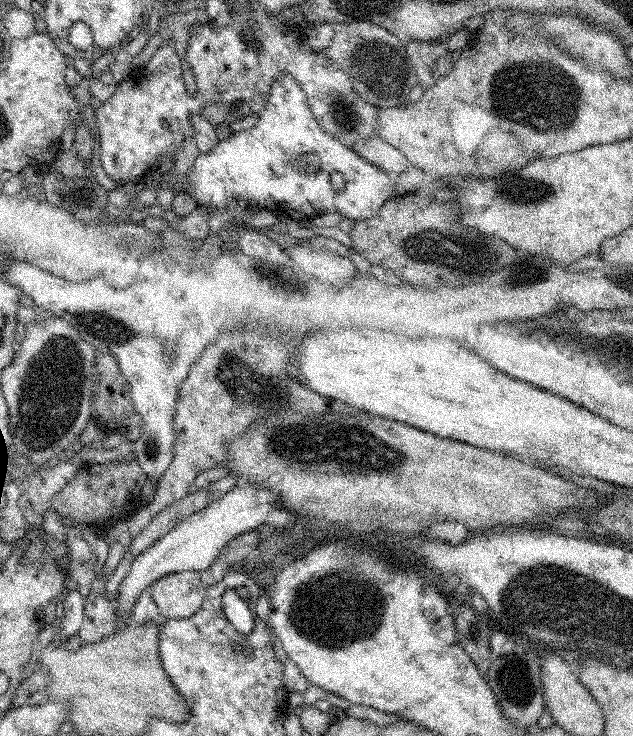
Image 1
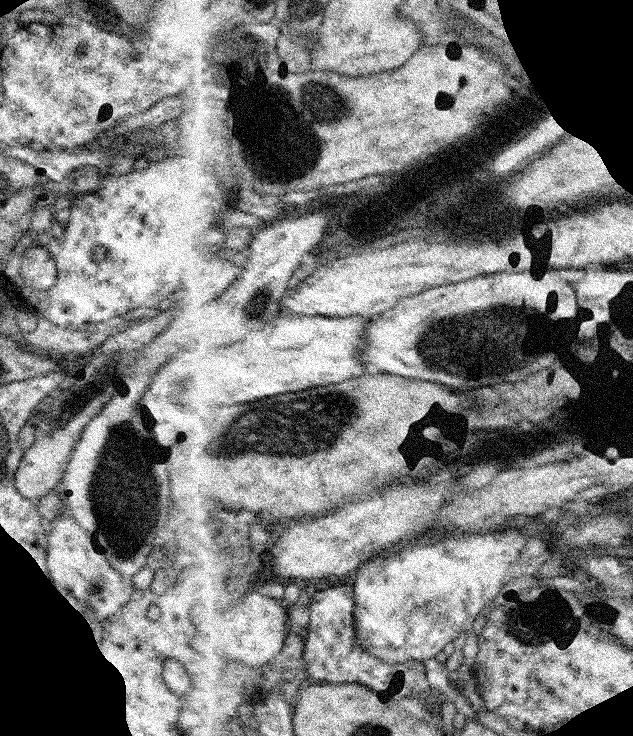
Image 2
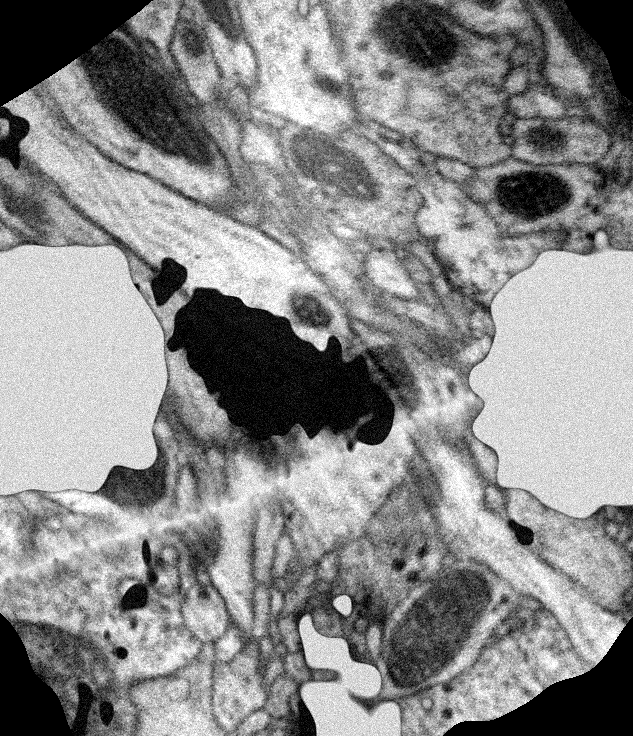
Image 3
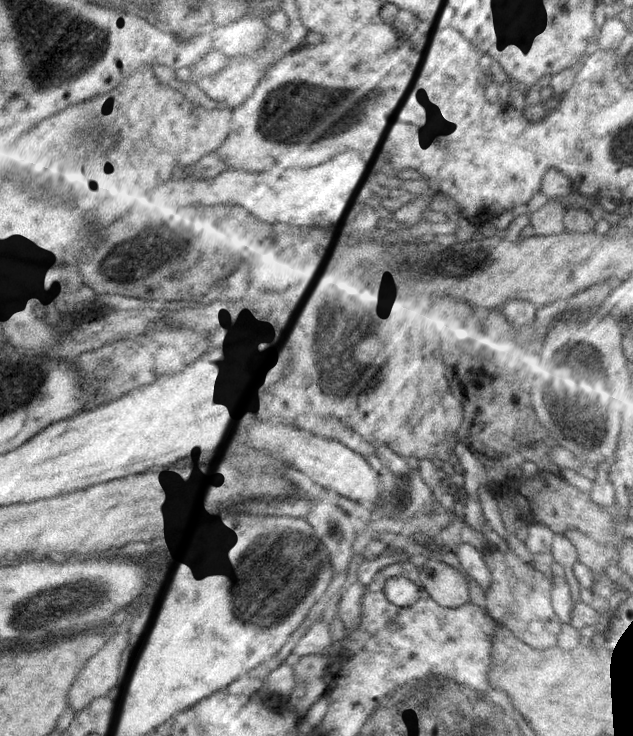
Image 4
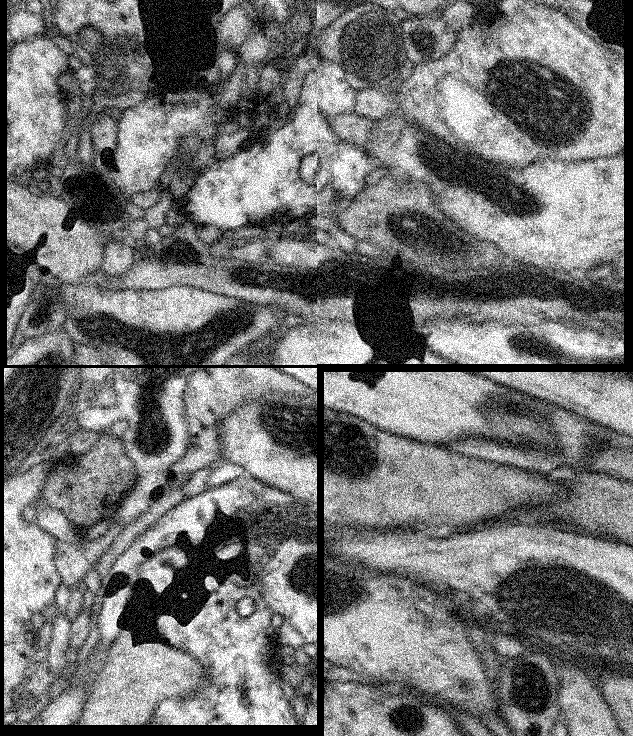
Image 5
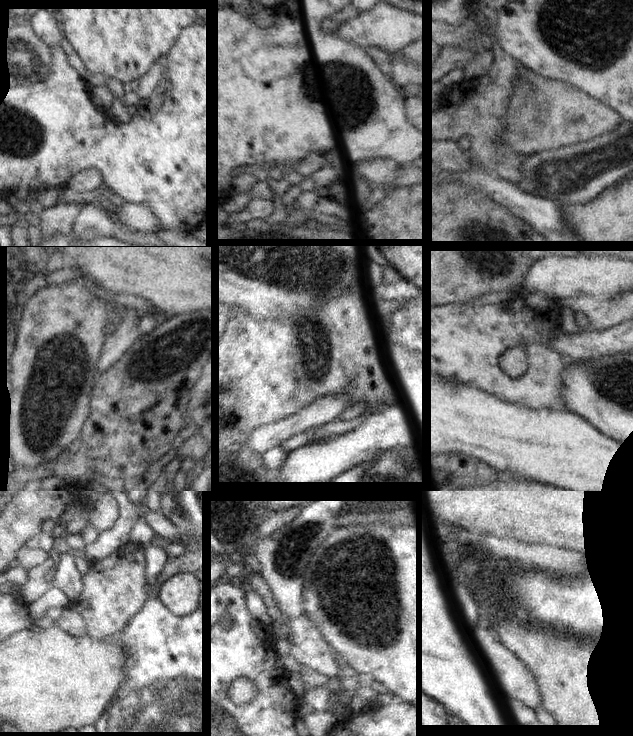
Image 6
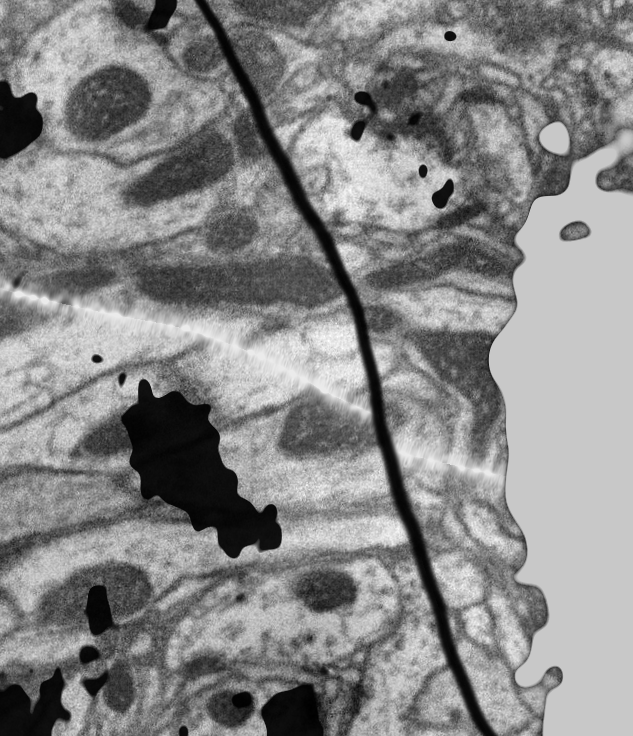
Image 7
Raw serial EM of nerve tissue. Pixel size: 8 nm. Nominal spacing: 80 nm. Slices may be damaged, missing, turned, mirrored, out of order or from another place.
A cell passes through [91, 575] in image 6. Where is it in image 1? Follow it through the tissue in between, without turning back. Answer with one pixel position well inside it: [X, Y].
[99, 621]

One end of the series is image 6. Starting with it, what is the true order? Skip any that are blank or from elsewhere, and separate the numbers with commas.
6, 4, 3, 1, 5, 7, 2

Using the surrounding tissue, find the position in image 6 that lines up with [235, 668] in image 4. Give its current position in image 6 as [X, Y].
[388, 677]

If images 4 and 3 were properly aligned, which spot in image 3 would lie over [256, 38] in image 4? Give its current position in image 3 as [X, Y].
[592, 134]

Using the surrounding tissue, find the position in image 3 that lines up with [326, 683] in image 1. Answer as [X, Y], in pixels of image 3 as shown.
[73, 511]

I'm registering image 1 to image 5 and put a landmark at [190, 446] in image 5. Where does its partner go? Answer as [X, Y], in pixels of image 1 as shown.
[180, 453]

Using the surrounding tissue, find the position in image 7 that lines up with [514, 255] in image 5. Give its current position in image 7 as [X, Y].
[122, 246]

